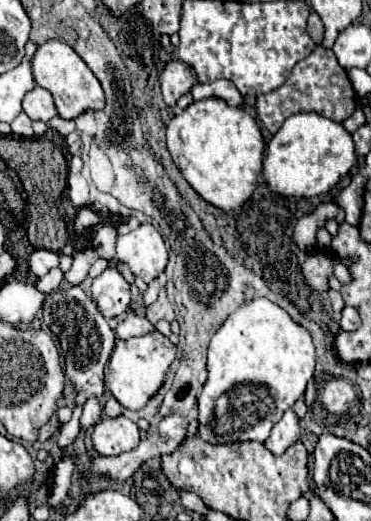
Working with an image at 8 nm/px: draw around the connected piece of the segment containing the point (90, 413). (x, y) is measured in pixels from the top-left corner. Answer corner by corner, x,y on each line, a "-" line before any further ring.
89,399
83,407
83,415
81,415
81,425
83,427
91,427
99,421
99,413
101,413
101,405
99,399

